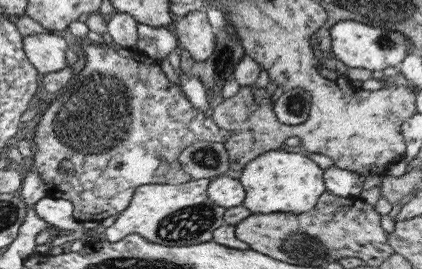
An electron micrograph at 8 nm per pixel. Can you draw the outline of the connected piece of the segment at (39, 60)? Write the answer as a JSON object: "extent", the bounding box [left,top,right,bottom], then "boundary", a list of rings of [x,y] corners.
{"extent":[21,32,72,74],"boundary":[[[51,32],[21,37],[21,44],[26,60],[39,74],[60,71],[72,58],[64,39]]]}

